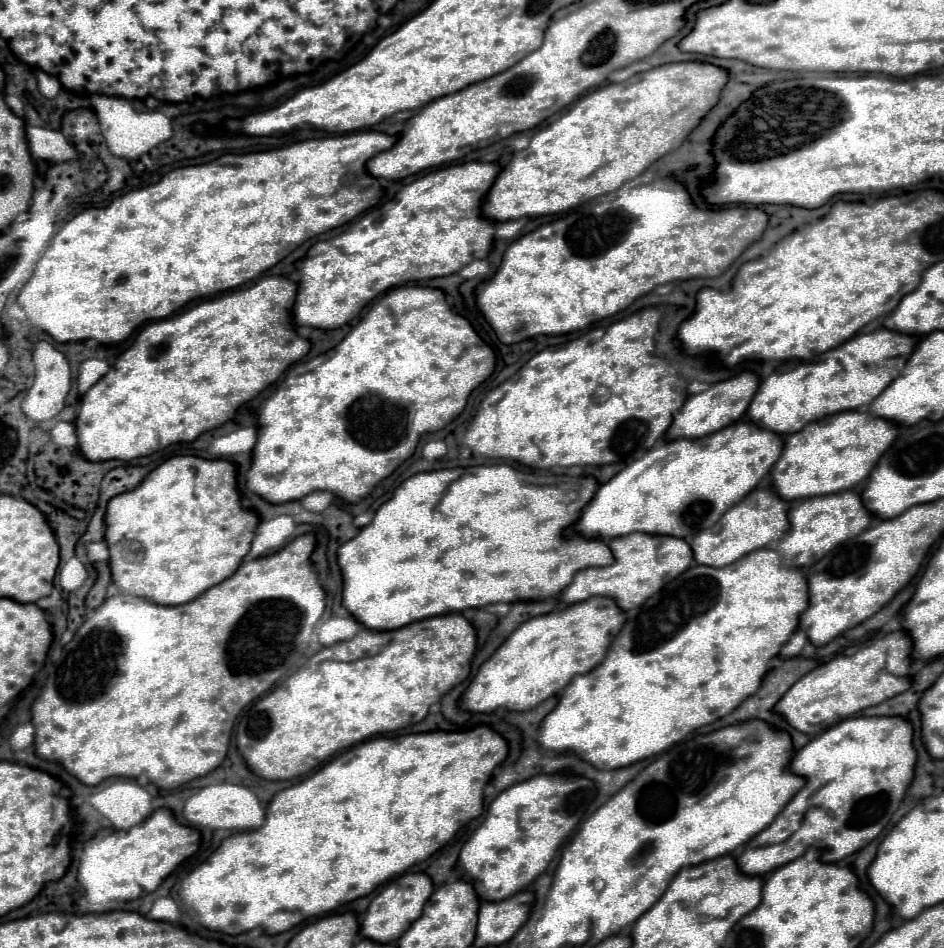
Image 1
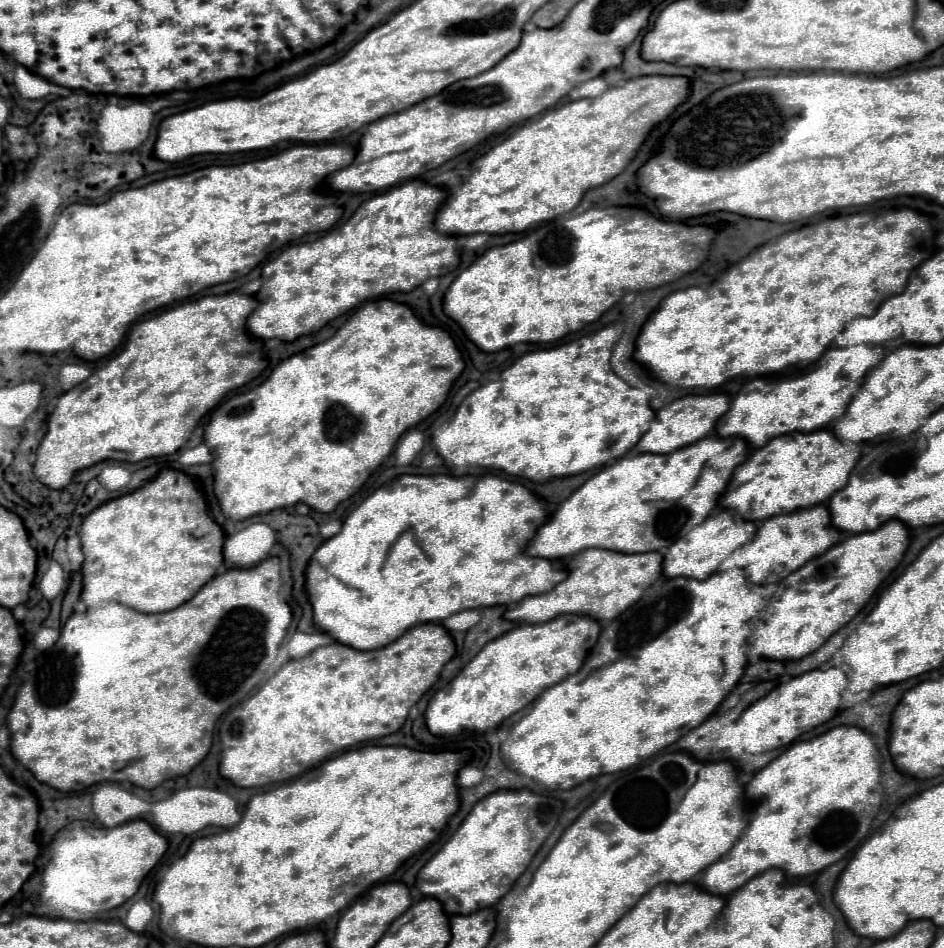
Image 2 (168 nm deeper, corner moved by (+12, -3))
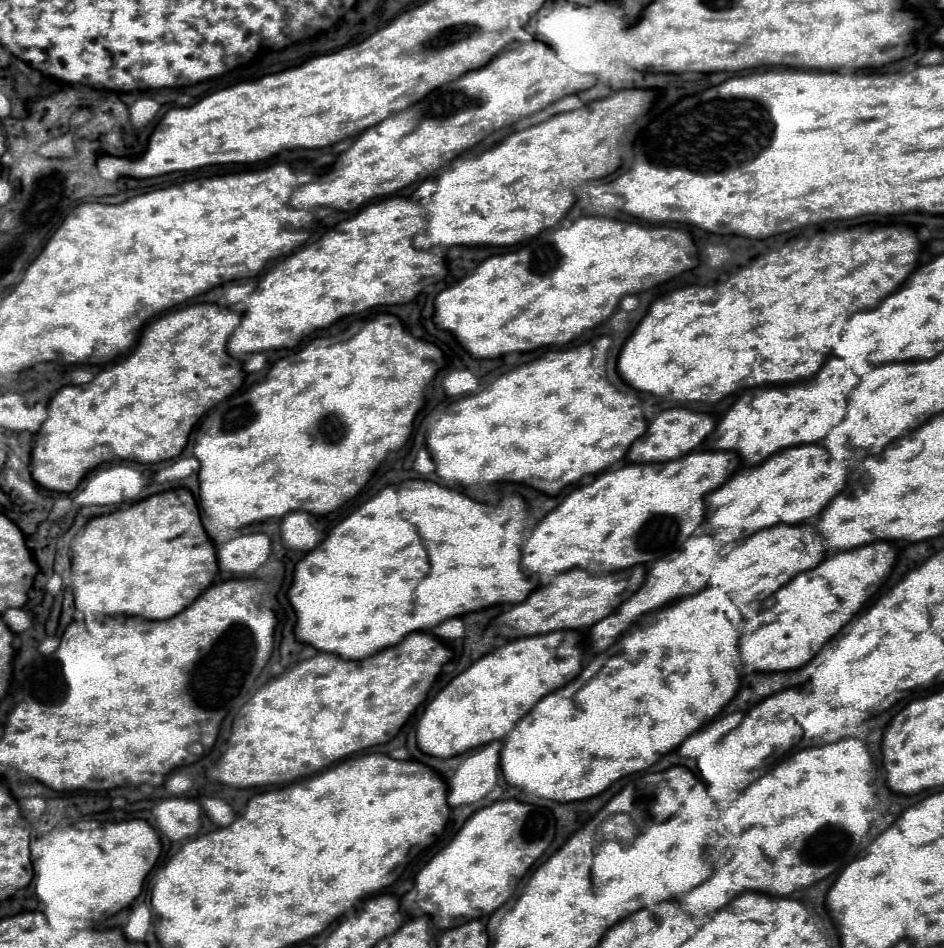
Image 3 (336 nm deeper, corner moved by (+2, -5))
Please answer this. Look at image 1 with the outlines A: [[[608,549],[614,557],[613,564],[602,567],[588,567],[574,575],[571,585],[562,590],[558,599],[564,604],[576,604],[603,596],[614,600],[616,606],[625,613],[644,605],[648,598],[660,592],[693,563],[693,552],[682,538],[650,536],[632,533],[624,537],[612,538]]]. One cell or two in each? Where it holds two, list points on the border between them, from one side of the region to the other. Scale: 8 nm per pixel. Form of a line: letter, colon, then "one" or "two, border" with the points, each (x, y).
A: one

